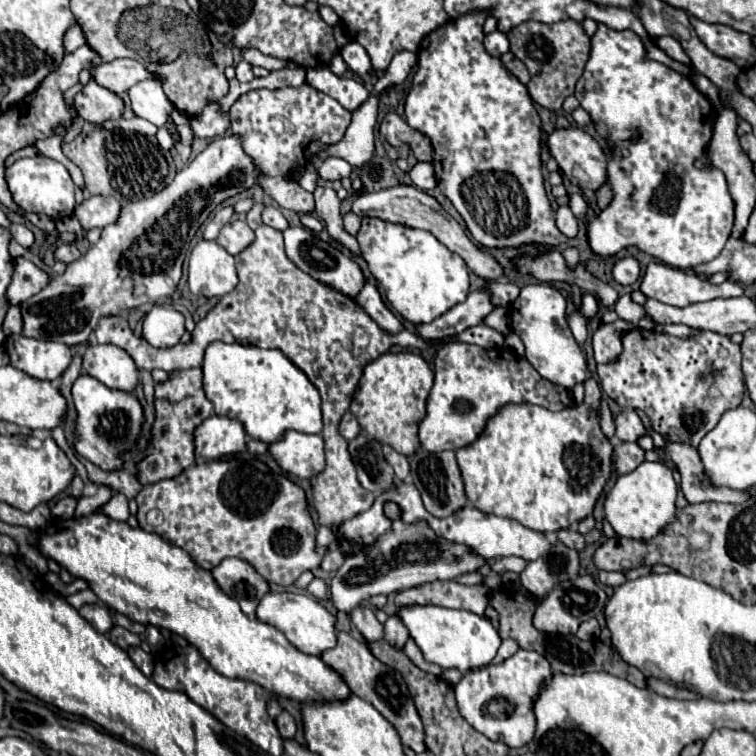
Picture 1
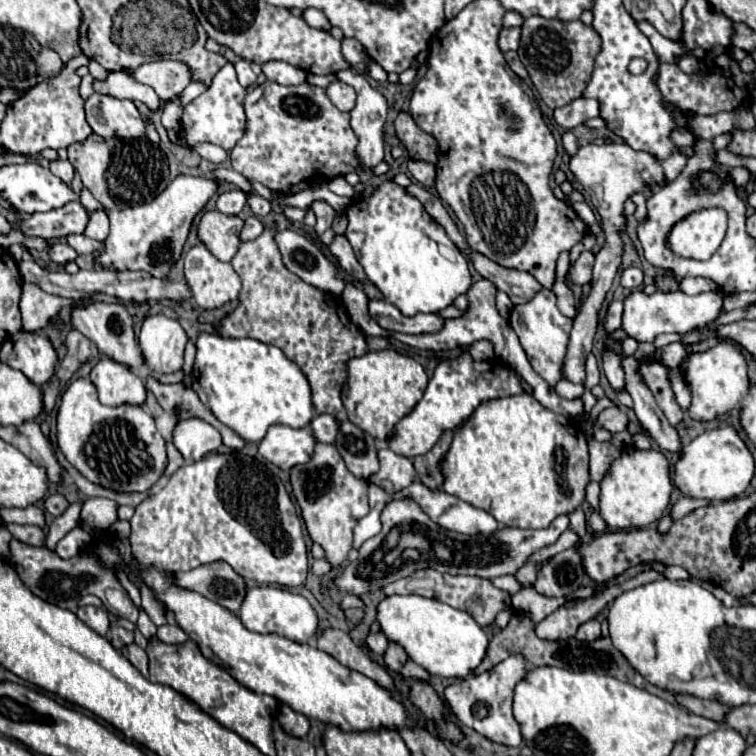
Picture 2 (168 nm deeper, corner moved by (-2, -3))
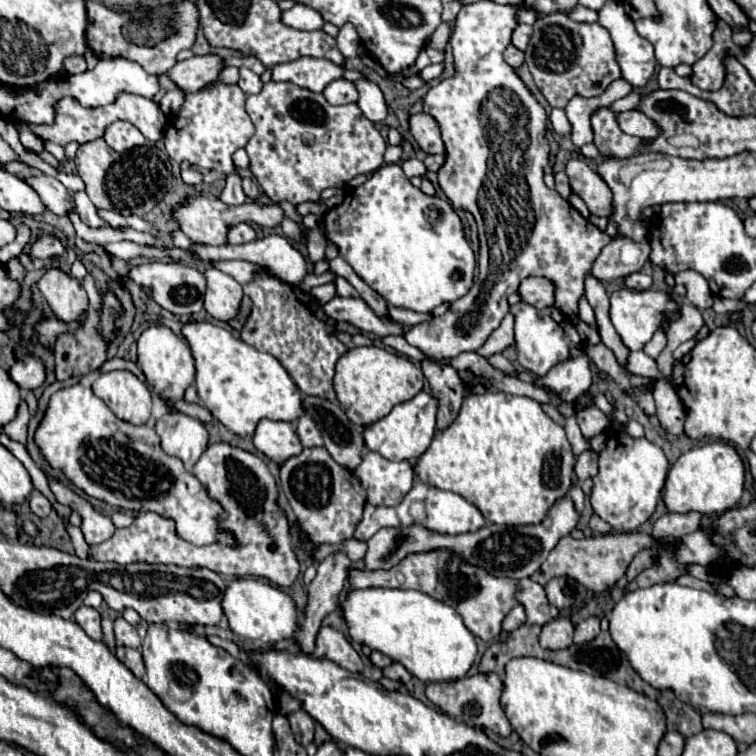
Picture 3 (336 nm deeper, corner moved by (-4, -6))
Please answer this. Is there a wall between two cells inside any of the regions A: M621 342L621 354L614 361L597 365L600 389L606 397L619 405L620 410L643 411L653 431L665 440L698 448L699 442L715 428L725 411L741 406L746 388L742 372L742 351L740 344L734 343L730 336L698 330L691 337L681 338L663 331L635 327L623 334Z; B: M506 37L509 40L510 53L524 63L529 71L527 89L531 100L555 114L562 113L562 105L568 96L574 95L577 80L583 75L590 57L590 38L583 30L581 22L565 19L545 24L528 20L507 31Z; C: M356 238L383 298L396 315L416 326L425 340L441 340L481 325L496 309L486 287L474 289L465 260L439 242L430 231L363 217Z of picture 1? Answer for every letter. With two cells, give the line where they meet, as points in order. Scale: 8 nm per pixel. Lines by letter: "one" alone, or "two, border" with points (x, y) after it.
A: one
B: one
C: two, border (472, 288), (461, 302), (453, 305), (429, 322), (416, 326)

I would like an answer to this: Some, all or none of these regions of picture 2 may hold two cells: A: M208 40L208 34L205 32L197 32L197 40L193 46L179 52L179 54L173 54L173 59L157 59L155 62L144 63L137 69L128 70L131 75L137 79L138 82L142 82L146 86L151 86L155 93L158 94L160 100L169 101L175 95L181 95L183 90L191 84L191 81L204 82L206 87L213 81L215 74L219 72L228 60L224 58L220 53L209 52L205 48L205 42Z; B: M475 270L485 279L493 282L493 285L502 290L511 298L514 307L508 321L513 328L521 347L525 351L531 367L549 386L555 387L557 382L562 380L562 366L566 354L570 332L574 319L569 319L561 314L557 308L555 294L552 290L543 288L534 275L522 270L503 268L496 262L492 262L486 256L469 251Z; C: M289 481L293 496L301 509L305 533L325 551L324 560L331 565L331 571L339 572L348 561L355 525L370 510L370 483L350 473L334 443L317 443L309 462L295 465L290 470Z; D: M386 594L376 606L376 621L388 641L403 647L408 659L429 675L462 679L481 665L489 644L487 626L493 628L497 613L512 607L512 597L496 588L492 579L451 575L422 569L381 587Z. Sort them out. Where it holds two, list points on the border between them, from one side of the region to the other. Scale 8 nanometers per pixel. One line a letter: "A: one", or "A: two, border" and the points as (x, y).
A: two, border (173, 59), (182, 60), (188, 66), (193, 80)
B: two, border (543, 288), (527, 301), (514, 306)
C: one
D: two, border (386, 596), (392, 593), (416, 593), (443, 601), (453, 607), (466, 611), (486, 630)

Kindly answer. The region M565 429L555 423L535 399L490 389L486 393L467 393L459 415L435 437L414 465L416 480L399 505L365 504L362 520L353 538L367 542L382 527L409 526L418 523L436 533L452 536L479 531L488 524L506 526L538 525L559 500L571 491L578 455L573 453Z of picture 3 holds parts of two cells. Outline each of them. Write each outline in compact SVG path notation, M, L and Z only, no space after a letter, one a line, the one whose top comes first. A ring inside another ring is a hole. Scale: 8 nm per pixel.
M490 389L486 393L467 393L459 415L435 437L414 465L416 478L437 489L451 491L473 503L488 524L506 526L538 525L559 500L571 491L578 455L573 453L565 429L555 423L535 399Z
M416 479L409 493L403 498L403 501L399 502L399 505L365 504L362 520L357 525L353 538L357 541L367 542L382 527L409 526L414 523L427 526L427 529L434 530L436 533L452 536L473 533L488 525L488 521L483 517L481 511L461 495L437 489L437 487Z

